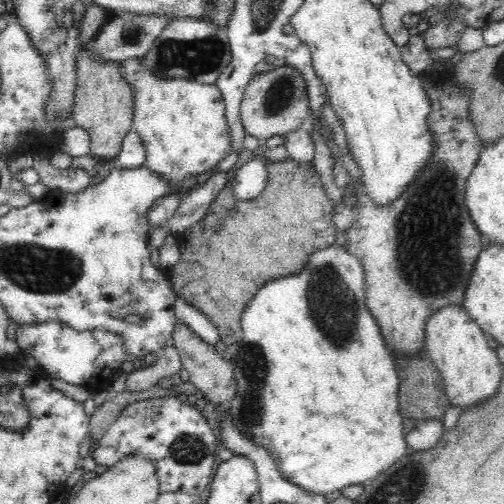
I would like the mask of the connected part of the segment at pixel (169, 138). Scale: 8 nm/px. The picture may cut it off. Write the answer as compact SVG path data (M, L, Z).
M135 57L131 62L120 63L122 77L133 87L134 107L131 130L134 130L142 140L146 160L143 166L156 172L169 184L178 186L180 192L182 182L192 176L206 174L216 168L228 154L231 153L231 128L226 121L226 108L221 91L212 85L202 85L196 81L183 79L158 79L156 73L150 73L141 64L141 58Z

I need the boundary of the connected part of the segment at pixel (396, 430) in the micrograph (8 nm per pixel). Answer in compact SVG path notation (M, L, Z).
M338 244L326 250L314 252L308 260L308 266L300 274L266 284L258 292L258 296L254 296L254 300L250 300L250 304L246 305L240 320L242 340L236 343L233 350L234 356L229 360L237 382L235 397L229 407L229 417L240 434L251 438L252 442L263 446L271 454L273 463L282 478L312 494L328 494L352 484L364 485L366 482L373 481L406 454L408 446L402 426L404 416L399 412L397 392L400 380L395 367L395 358L386 347L380 327L366 306L365 274L361 260L356 255L348 250L342 250Z

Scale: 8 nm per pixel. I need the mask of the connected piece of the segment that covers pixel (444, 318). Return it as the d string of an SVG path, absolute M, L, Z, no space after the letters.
M450 304L440 310L436 310L428 320L425 326L425 351L428 358L441 373L443 385L445 386L443 397L448 400L448 404L458 406L460 410L466 411L470 406L476 406L496 393L500 380L502 380L502 365L498 361L496 350L490 348L488 339L484 331L471 320L468 311L460 304Z

